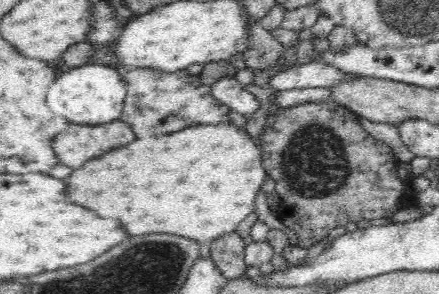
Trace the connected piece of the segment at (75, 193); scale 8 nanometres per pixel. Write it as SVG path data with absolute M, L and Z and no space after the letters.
M234 123L203 124L183 128L166 136L134 140L128 146L122 146L118 150L108 152L106 156L100 156L96 160L86 162L82 168L74 170L72 176L68 178L68 200L76 202L76 204L80 204L84 208L90 208L92 212L96 212L96 216L118 218L126 226L130 236L140 236L140 234L148 234L148 232L166 232L166 234L178 234L178 236L186 236L186 238L199 243L210 244L213 240L220 238L220 236L234 233L236 228L238 228L238 224L255 212L256 196L258 196L260 186L264 184L264 179L267 177L267 172L263 165L262 149L254 143L246 129L238 128Z

